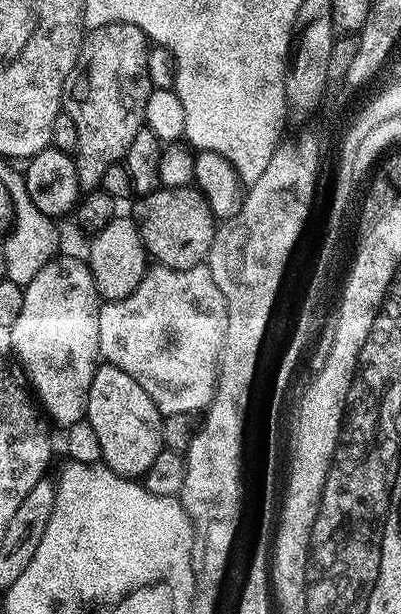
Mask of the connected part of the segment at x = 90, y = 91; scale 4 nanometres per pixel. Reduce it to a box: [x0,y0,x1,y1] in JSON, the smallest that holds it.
[62,23,148,182]

